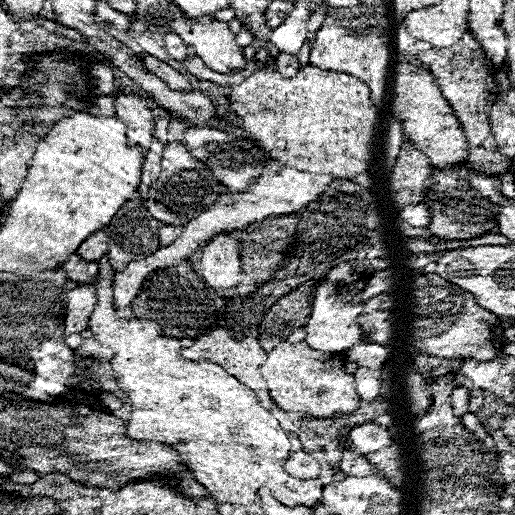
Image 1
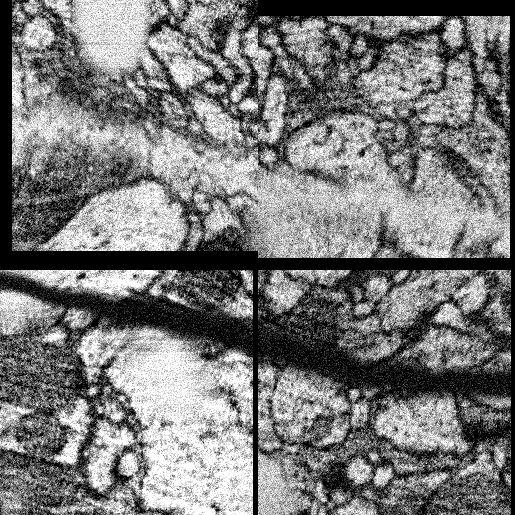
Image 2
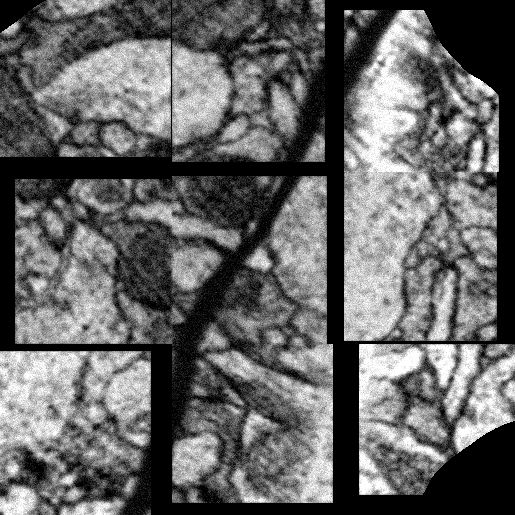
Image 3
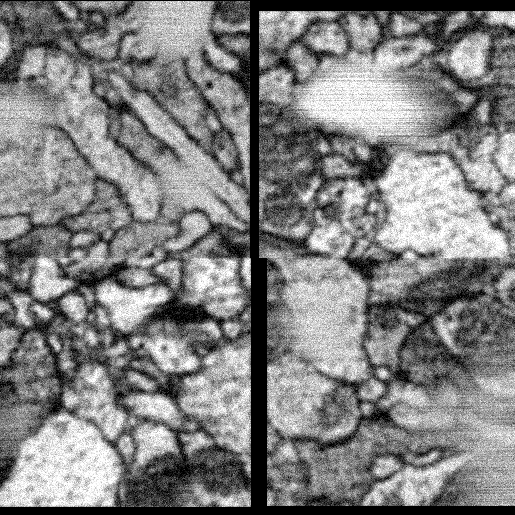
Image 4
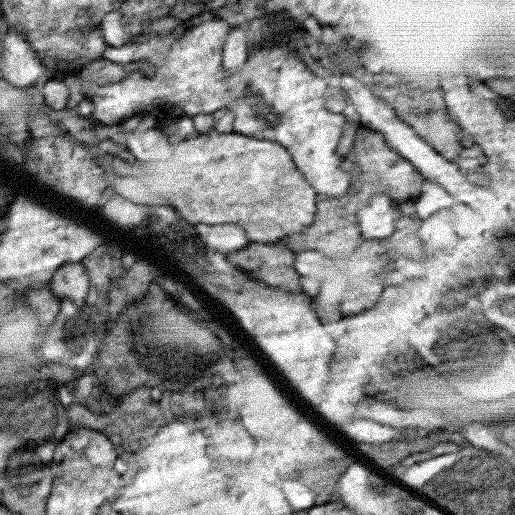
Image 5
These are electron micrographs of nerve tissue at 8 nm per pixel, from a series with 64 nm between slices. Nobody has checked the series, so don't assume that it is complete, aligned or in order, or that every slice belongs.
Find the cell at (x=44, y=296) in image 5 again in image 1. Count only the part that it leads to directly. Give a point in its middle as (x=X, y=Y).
(x=77, y=271)

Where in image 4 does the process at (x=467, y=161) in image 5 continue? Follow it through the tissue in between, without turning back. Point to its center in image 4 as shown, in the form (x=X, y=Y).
(x=225, y=152)

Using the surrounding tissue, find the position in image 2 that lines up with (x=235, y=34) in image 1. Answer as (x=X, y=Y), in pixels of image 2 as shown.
(x=230, y=105)

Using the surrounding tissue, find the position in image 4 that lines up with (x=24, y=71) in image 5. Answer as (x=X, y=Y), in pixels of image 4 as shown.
(x=48, y=284)

